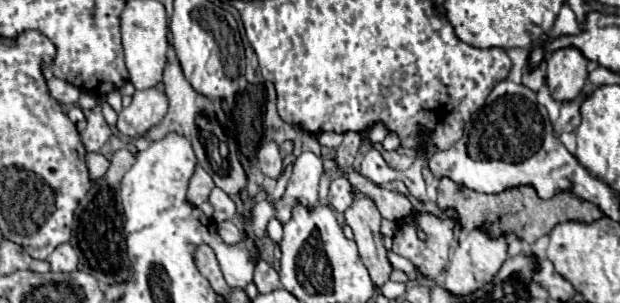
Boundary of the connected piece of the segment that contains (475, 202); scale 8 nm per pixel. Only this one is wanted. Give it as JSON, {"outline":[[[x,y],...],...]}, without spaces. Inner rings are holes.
{"outline":[[[440,178],[436,202],[442,210],[456,208],[458,216],[460,216],[460,224],[464,228],[472,230],[472,228],[480,226],[480,228],[492,228],[498,234],[514,232],[520,240],[524,240],[528,244],[534,244],[544,234],[550,234],[550,230],[558,222],[564,222],[564,220],[592,222],[592,220],[598,220],[600,216],[604,216],[598,206],[578,198],[570,190],[562,190],[556,196],[552,196],[550,200],[542,200],[532,186],[516,186],[516,188],[504,190],[500,194],[478,194],[474,190],[468,190],[466,186],[452,182],[450,178]]]}

